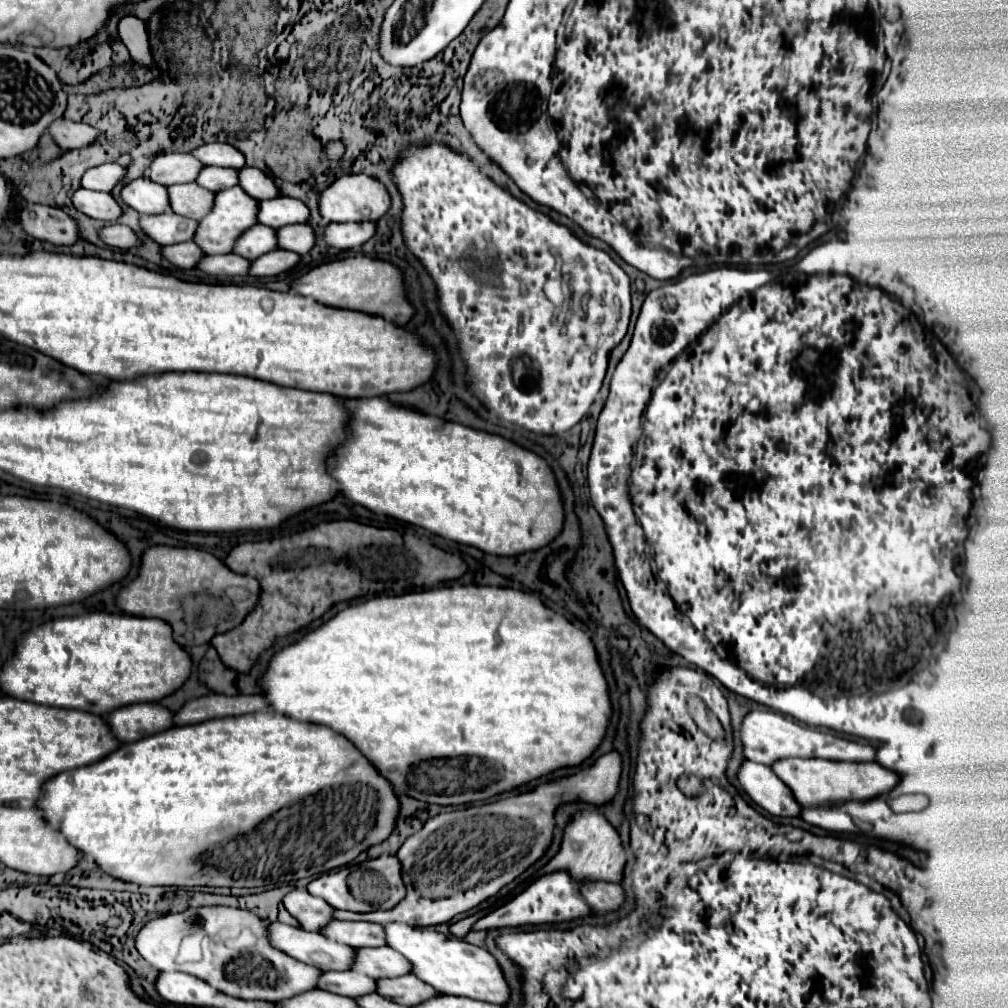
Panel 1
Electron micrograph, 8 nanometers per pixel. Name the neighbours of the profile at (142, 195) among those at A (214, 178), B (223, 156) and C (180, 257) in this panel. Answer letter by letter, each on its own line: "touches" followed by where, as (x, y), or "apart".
A: apart
B: apart
C: apart

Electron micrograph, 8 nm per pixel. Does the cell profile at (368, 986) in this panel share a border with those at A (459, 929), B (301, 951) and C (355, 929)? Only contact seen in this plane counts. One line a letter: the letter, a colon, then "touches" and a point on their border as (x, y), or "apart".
A: apart
B: touches (337, 970)
C: apart

